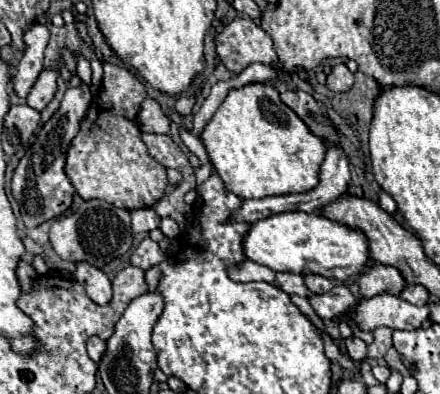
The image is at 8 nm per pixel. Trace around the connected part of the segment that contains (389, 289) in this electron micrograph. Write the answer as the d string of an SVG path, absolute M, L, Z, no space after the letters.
M374 263L368 271L364 271L358 277L358 287L360 287L362 299L370 299L370 297L376 297L382 293L400 295L404 285L406 285L406 281L400 275L400 271L396 267L388 267L382 263Z

